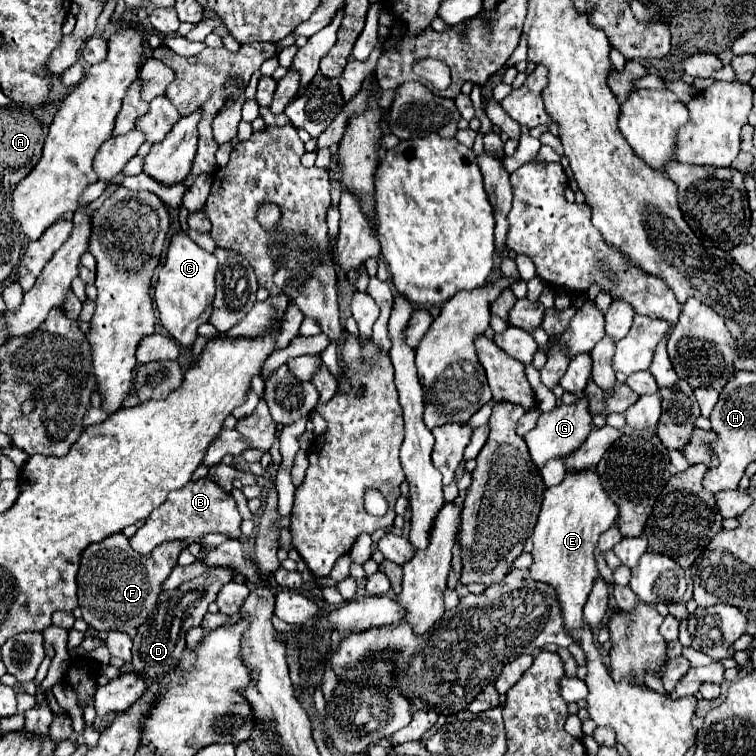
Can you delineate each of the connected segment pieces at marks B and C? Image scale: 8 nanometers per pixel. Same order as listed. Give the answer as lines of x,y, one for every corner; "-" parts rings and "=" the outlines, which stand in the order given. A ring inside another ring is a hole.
206,476
200,480
188,482
182,490
170,492
170,498
158,510
154,510
146,518
146,524
138,528
138,532
130,538
130,546
138,554
146,556
158,544
168,542
168,540
196,540
196,538
204,538
210,532
222,532
230,538
240,538
242,536
240,522
242,518
236,510
234,498
222,486
218,486
=
182,232
172,236
166,254
166,264
158,274
154,298
156,298
156,308
160,312
162,326
182,348
194,346
198,338
198,326
208,322
210,318
210,310
216,294
216,282
214,282
216,272
218,272
218,260
214,258
214,254
202,250

